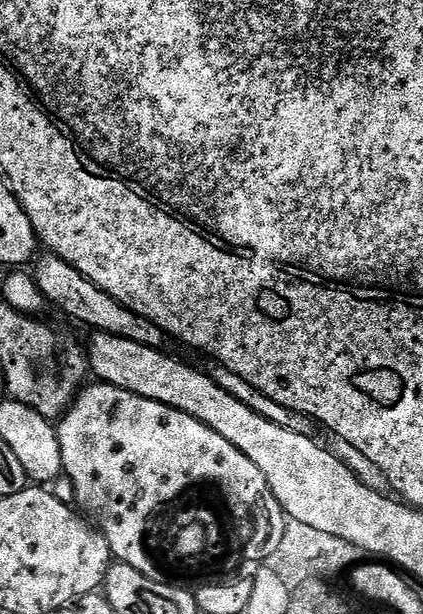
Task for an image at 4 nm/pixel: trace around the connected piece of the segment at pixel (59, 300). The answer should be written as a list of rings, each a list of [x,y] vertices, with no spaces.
[[[45,255],[41,262],[36,262],[35,276],[37,286],[46,302],[57,309],[62,309],[73,321],[82,321],[85,325],[90,325],[90,330],[119,335],[123,339],[131,339],[135,343],[143,343],[152,349],[168,350],[171,345],[171,338],[168,333],[164,333],[159,326],[151,323],[146,317],[139,316],[135,311],[131,311],[125,305],[120,305],[111,295],[107,295],[95,283],[88,281],[75,267],[71,267],[63,259],[52,255]]]

